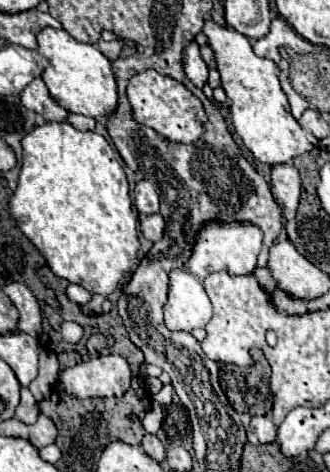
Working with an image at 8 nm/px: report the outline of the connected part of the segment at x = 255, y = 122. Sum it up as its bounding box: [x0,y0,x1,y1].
[203,19,313,165]

